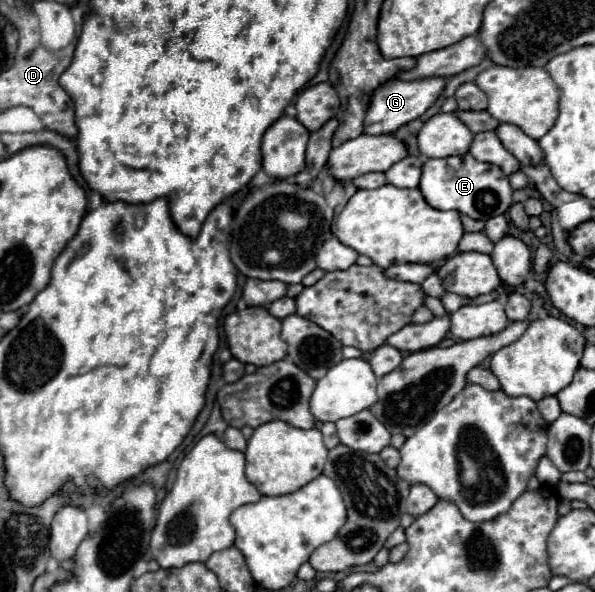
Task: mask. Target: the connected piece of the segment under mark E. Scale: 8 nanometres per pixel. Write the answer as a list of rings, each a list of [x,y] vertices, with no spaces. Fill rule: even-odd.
[[[471,154],[449,156],[441,160],[425,160],[419,190],[427,204],[437,210],[457,210],[475,220],[489,220],[493,216],[505,214],[513,204],[513,190],[507,176],[495,164],[477,162]]]

